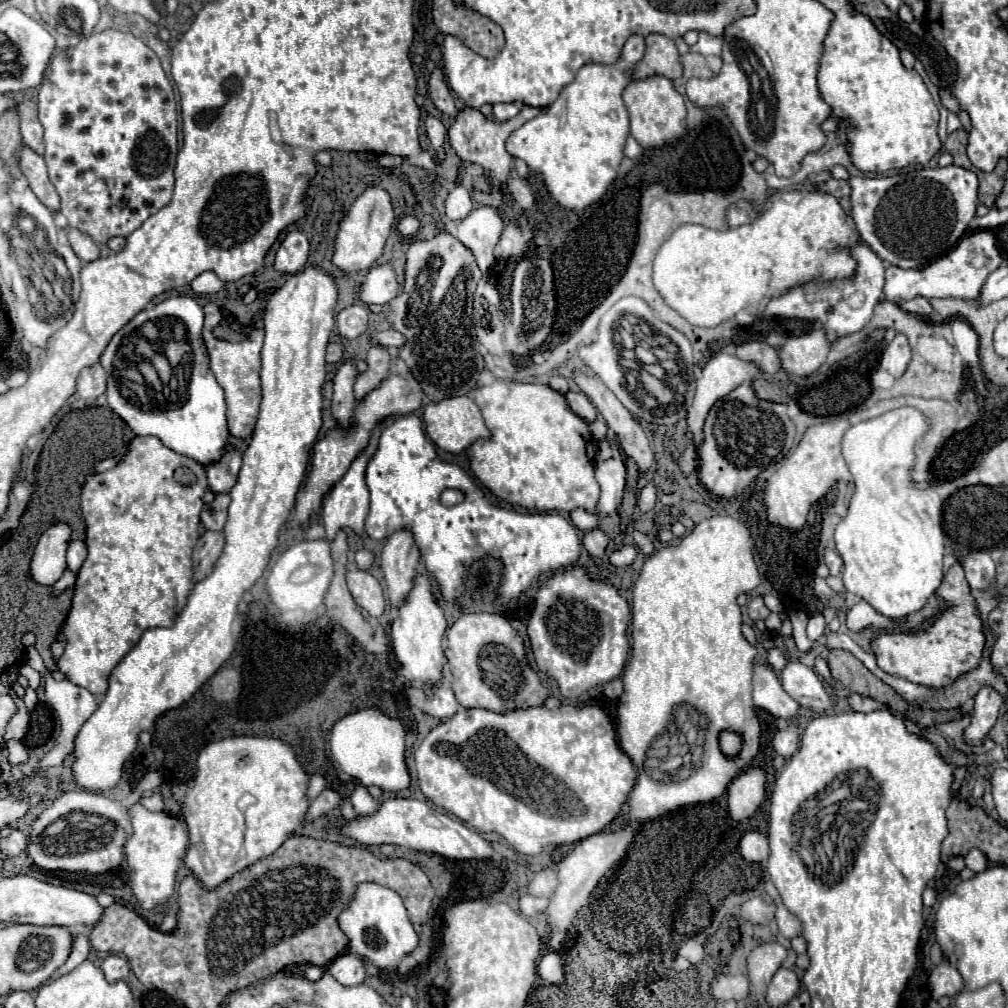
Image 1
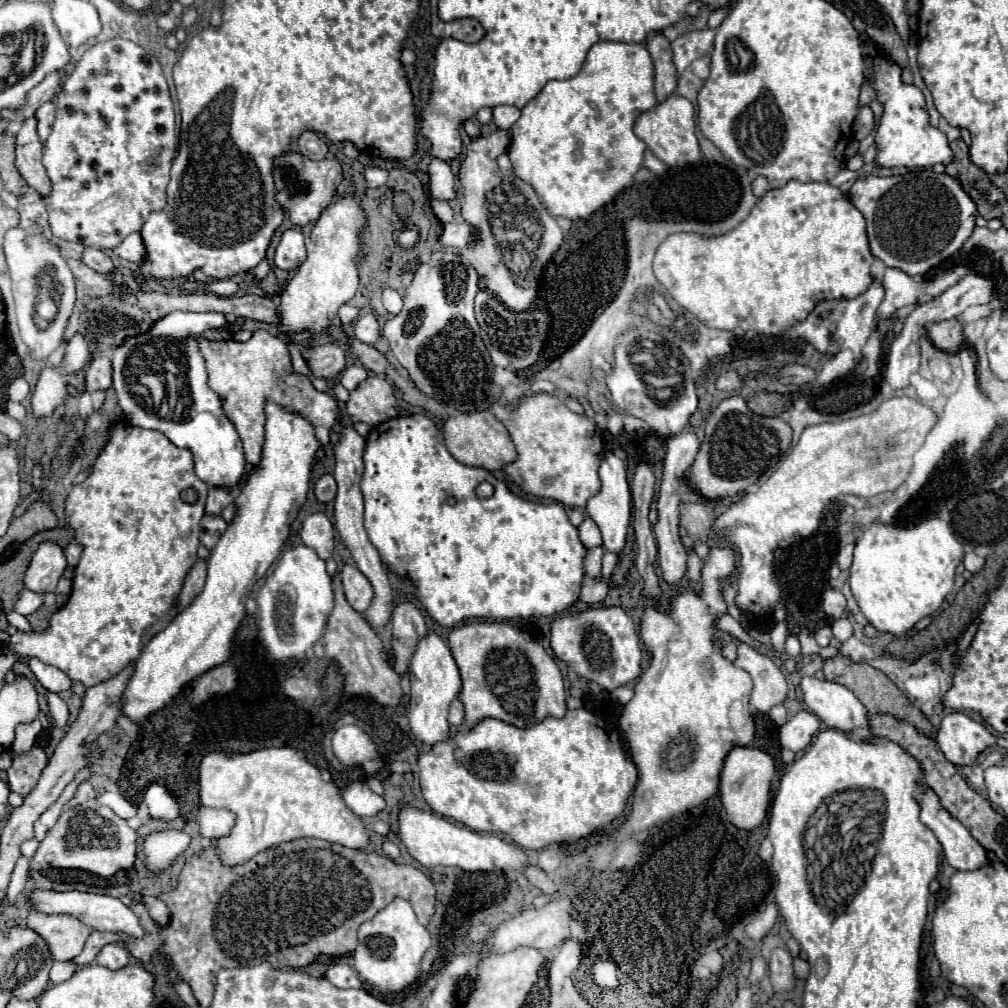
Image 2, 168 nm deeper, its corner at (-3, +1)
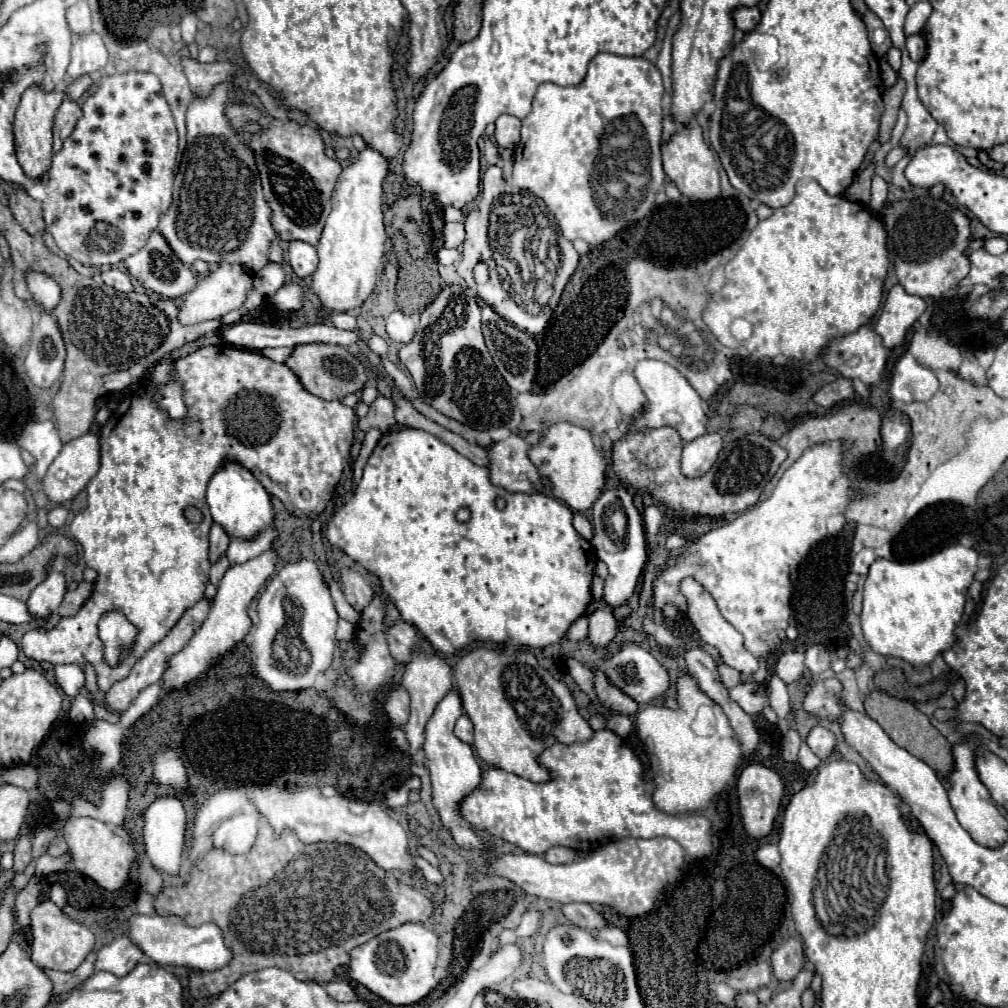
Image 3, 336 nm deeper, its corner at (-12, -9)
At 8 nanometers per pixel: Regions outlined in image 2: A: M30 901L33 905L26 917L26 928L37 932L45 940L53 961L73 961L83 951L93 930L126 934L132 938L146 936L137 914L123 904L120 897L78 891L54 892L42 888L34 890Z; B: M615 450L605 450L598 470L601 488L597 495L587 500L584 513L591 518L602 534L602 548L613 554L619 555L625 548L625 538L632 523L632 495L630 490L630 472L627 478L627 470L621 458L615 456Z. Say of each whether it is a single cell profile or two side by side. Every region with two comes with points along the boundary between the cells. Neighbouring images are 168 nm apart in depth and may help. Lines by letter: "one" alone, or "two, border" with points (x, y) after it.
A: two, border (32, 909), (44, 913), (74, 915), (93, 929)
B: one

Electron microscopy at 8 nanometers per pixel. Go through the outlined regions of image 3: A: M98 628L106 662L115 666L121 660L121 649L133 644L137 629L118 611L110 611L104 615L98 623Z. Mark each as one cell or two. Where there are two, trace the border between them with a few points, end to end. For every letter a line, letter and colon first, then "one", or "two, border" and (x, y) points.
A: one

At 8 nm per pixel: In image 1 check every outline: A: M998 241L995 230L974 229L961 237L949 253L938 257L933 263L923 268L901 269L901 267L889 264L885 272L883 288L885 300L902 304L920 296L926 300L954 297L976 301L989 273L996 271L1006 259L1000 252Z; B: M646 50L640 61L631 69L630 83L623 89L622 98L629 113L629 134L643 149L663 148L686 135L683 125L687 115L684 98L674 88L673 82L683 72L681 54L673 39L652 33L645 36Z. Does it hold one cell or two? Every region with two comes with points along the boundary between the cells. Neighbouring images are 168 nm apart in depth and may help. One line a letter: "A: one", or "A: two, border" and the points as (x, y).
A: one
B: two, border (632, 79), (634, 77), (644, 78), (649, 75), (662, 74), (673, 81)

